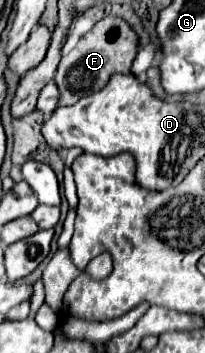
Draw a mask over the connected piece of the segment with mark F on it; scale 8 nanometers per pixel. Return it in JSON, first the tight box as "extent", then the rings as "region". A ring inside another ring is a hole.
{"extent":[56,16,138,106],"region":[[[106,16],[102,18],[90,32],[86,32],[80,42],[62,56],[62,62],[56,72],[56,84],[60,88],[60,106],[70,106],[78,102],[82,96],[88,96],[96,90],[102,90],[104,82],[114,72],[128,72],[138,52],[138,34],[132,26],[120,16]]]}

